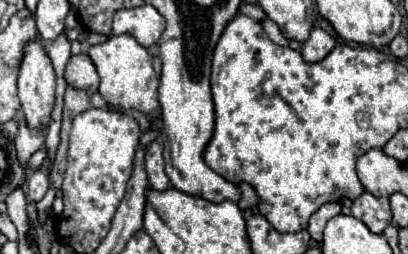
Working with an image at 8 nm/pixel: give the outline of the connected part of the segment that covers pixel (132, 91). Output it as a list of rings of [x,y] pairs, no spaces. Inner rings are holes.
[[[129,34],[109,36],[107,42],[91,46],[89,56],[101,76],[99,92],[109,106],[121,110],[139,110],[143,114],[151,114],[159,108],[159,100],[157,100],[159,76],[151,66],[151,56],[133,36]]]

